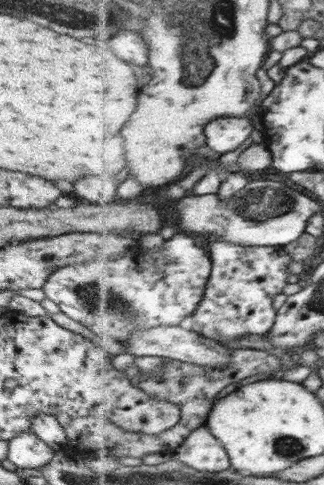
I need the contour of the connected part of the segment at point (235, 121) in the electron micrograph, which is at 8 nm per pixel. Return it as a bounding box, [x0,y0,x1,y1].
[206,116,257,154]

